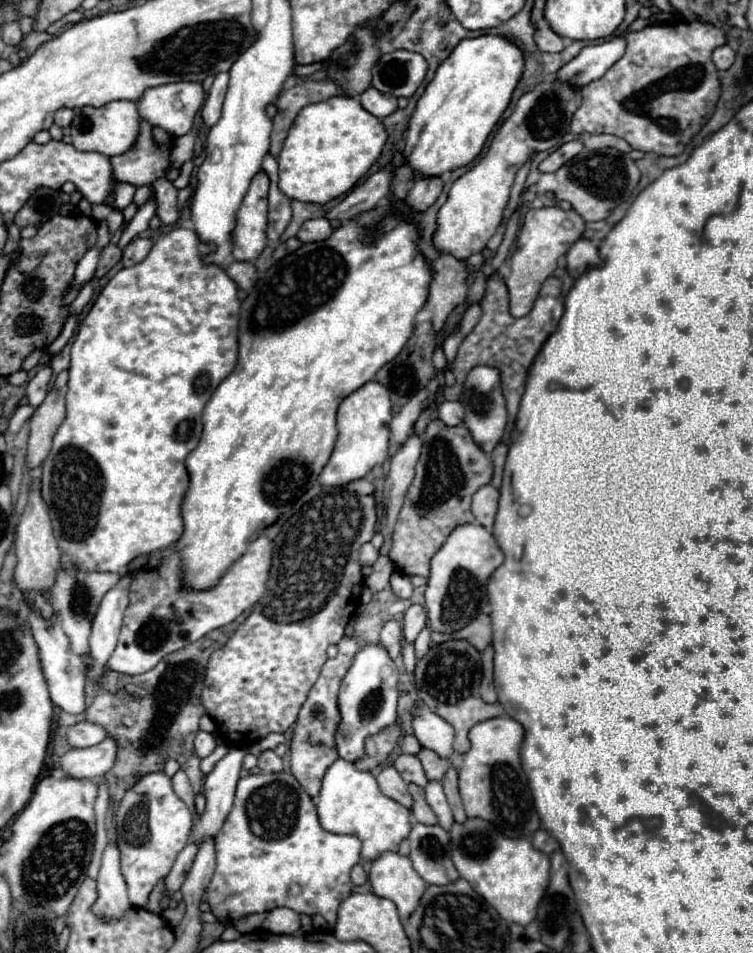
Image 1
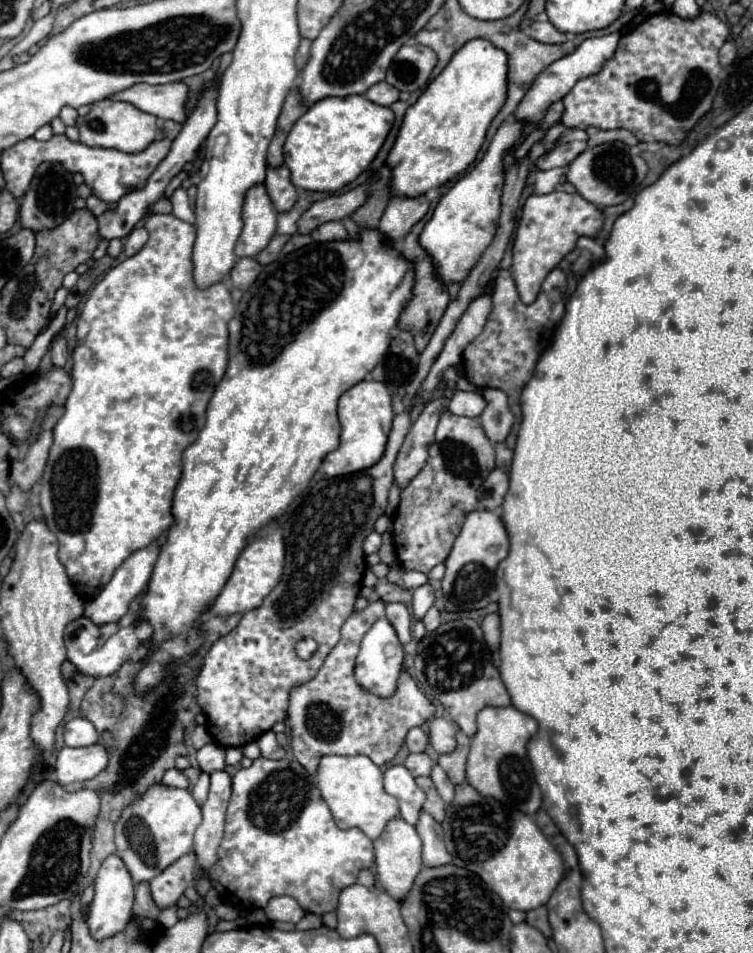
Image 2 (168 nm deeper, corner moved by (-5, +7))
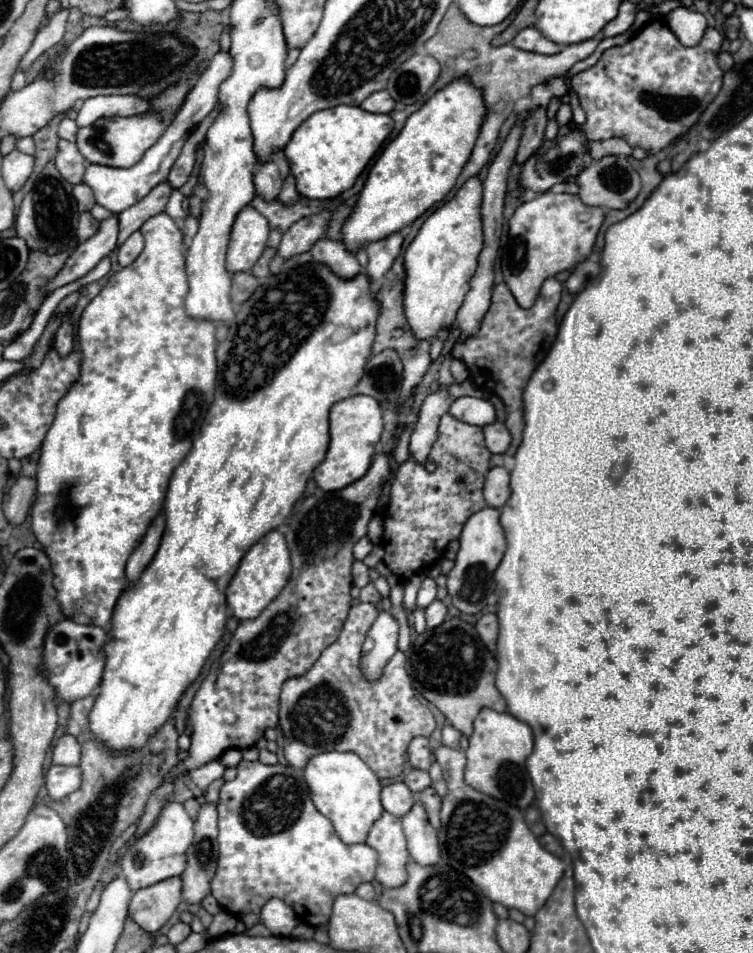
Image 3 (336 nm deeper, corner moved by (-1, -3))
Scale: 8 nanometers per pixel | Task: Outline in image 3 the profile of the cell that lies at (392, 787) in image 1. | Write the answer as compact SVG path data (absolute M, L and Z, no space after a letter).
M392 782L382 788L382 806L386 812L402 818L412 810L416 804L416 796L404 782Z

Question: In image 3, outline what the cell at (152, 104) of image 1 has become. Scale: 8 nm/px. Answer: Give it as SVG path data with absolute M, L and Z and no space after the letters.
M96 96L82 102L76 124L90 126L100 118L138 116L138 114L146 114L150 108L152 108L150 102L140 96Z

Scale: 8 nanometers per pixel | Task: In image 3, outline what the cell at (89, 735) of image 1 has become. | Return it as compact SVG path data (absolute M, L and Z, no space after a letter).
M64 734L62 738L58 738L52 752L52 764L64 764L64 766L80 764L80 744L72 734Z

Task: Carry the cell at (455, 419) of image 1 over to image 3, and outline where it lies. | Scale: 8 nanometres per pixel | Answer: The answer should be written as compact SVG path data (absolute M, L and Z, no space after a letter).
M462 396L450 406L450 414L456 420L462 420L466 424L474 426L486 426L496 420L496 410L492 402L482 400L482 398L472 398L472 396Z

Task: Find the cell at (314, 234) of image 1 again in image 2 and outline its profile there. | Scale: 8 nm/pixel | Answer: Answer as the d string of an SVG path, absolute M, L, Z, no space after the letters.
M326 222L326 224L318 226L310 236L316 242L332 242L332 240L348 240L350 238L342 222Z

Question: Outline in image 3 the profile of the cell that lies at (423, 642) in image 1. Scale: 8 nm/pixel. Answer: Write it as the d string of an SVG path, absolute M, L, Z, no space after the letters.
M434 600L428 608L426 608L426 626L428 628L436 628L446 620L446 606L440 600Z

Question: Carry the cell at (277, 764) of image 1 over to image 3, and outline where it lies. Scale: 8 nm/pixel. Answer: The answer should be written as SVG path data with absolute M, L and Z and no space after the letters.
M260 738L258 744L256 744L258 752L260 752L260 762L262 764L276 764L276 754L272 754L268 748L266 748L266 738Z

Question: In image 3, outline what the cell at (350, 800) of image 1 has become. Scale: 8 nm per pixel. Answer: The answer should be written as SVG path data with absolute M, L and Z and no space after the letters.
M324 752L308 760L304 778L314 806L332 822L340 840L346 844L364 844L368 838L368 828L372 828L384 812L380 804L382 784L366 762L354 752Z

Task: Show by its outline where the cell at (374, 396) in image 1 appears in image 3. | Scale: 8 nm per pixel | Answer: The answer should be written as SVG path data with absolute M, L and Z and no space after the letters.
M356 394L346 400L336 402L330 408L330 446L326 460L314 470L316 484L330 492L330 490L342 490L344 486L356 482L364 472L368 472L372 464L372 456L376 452L376 444L380 442L384 432L384 420L382 410L376 398Z

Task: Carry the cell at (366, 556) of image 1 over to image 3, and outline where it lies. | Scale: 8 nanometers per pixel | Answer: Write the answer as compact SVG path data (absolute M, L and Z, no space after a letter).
M368 536L360 538L358 544L354 546L354 558L356 558L356 560L364 560L370 552L372 552L372 542L370 542L370 538L368 538Z

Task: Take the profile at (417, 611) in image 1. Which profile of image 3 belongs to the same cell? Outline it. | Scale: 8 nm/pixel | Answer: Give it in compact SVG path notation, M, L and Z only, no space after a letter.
M426 578L422 582L422 588L418 592L418 598L416 598L416 608L428 608L428 604L432 604L432 600L436 598L436 582L432 578Z

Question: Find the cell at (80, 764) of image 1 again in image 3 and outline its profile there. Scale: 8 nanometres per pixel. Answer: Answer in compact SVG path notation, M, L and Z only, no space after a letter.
M54 764L46 772L46 788L52 800L60 800L80 788L80 766Z

